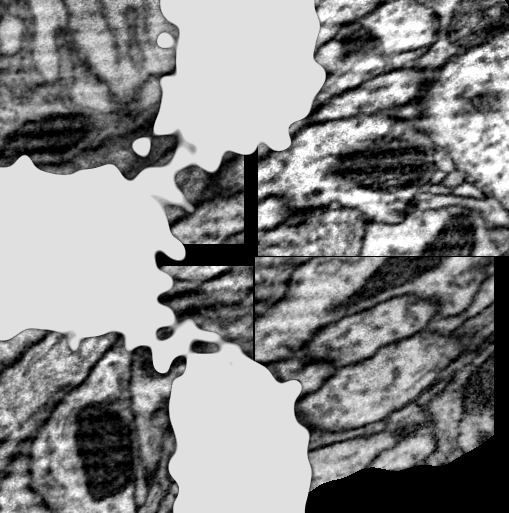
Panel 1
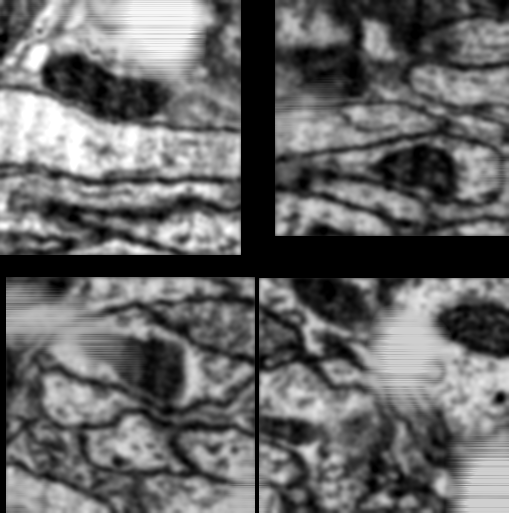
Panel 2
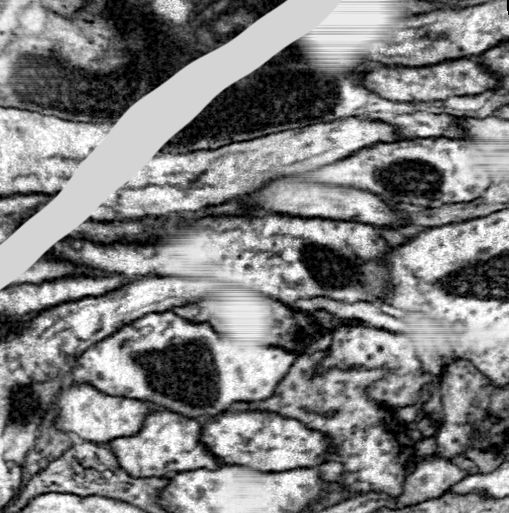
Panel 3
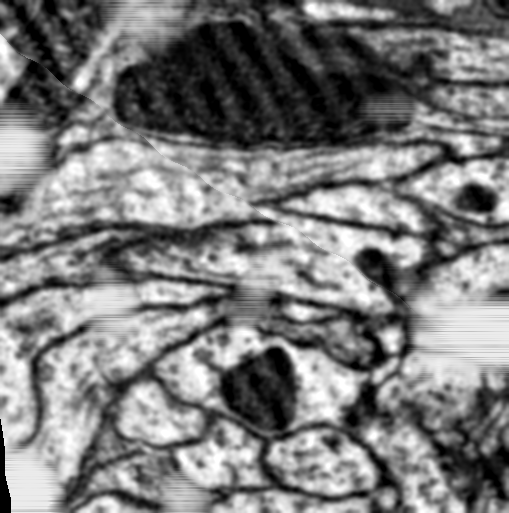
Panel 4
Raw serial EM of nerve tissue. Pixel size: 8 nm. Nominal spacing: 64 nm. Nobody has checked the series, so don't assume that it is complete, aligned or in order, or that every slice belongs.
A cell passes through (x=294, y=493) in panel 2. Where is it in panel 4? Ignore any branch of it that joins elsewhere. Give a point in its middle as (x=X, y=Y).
(x=387, y=498)

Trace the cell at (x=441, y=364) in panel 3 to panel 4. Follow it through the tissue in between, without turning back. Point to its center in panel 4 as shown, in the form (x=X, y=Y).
(x=496, y=379)

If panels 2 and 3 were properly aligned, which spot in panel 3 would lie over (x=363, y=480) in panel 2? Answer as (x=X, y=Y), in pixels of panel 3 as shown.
(x=406, y=445)

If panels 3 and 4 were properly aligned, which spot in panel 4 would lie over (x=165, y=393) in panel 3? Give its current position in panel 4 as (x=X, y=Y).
(x=238, y=408)

